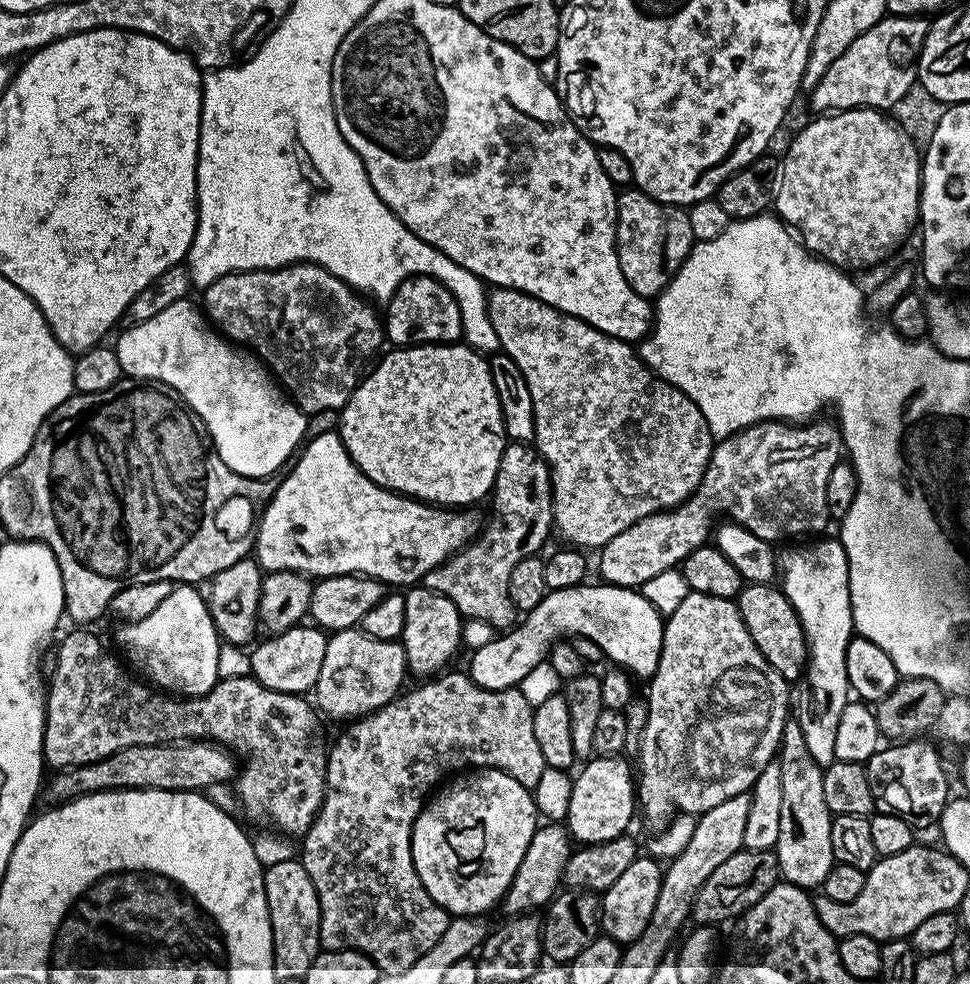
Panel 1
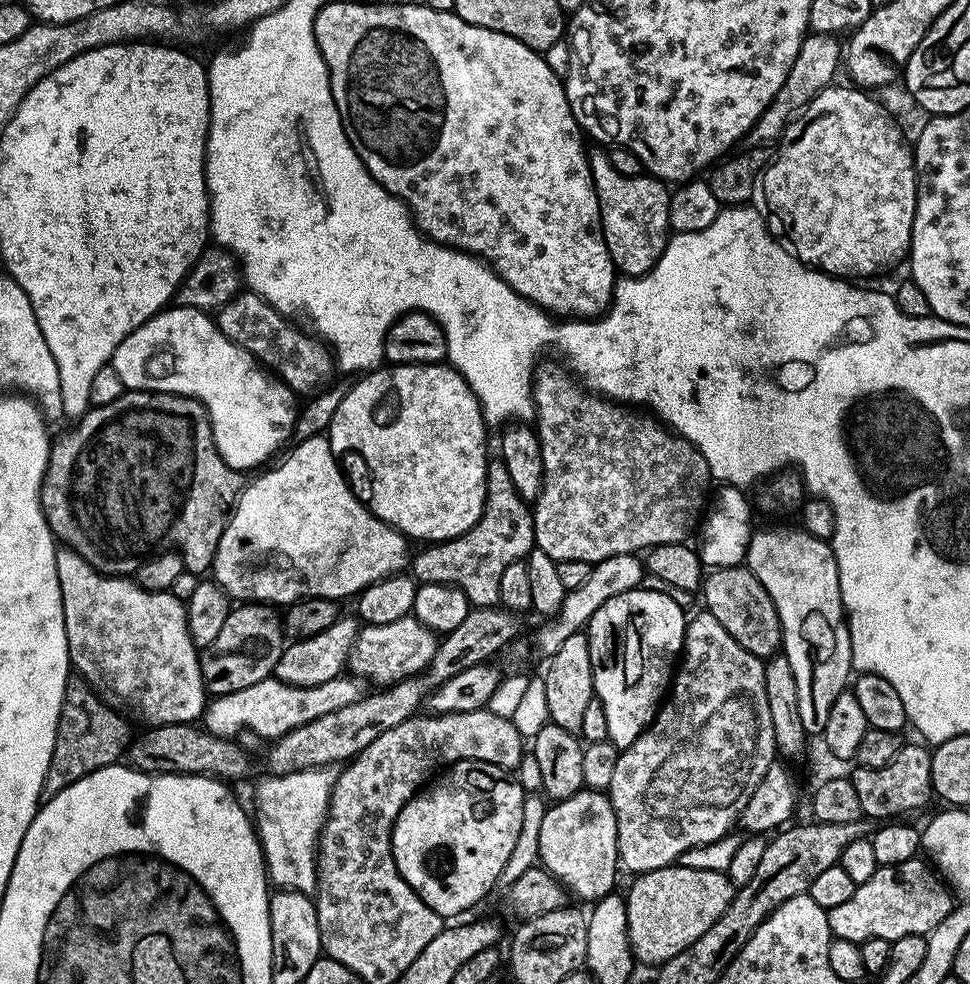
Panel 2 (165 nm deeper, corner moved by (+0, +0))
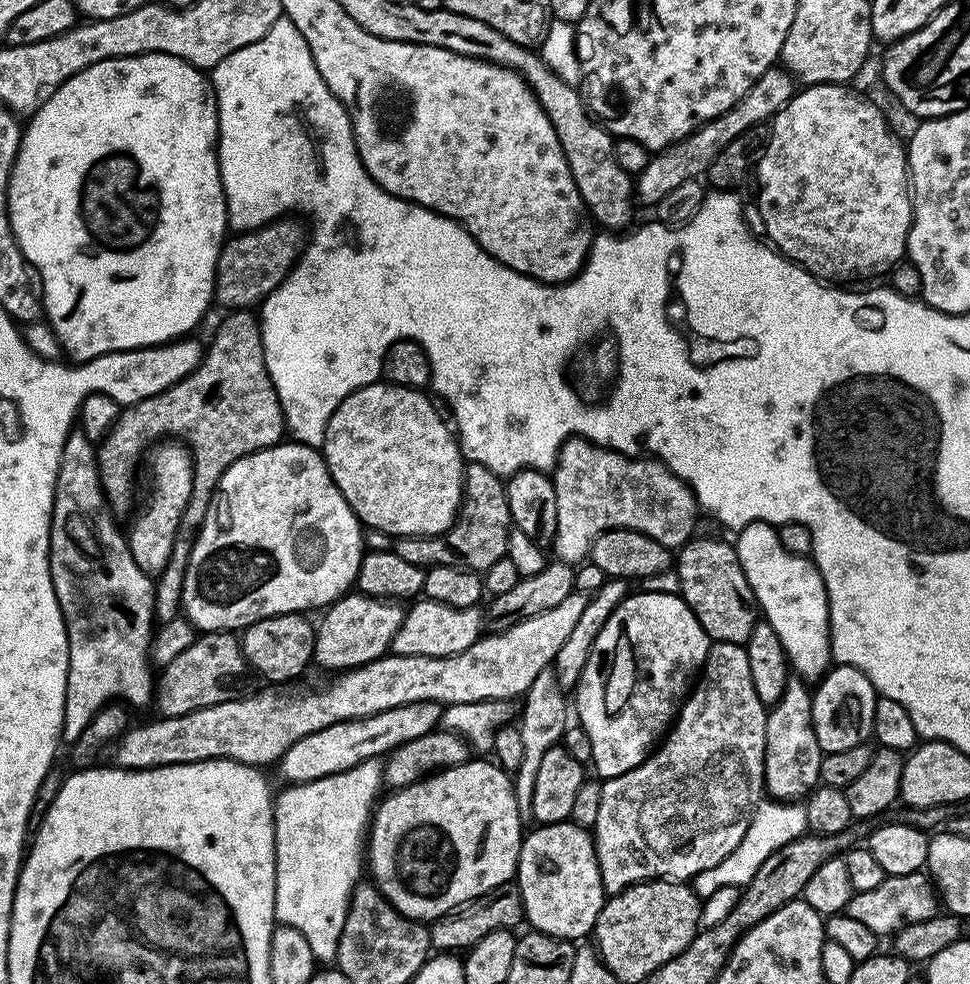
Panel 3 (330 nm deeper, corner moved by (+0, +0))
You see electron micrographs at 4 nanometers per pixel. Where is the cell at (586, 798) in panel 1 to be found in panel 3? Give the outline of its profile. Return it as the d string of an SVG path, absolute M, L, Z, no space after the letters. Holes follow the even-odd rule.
M571 819L557 824L541 824L533 829L520 843L514 877L514 883L520 889L524 920L532 923L529 925L535 931L547 936L583 941L596 925L606 899L593 833L581 824L573 824Z

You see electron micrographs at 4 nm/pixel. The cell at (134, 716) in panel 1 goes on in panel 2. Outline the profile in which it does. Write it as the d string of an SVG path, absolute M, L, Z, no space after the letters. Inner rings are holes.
M69 679L60 711L54 754L46 770L43 795L49 797L58 794L86 774L117 763L125 755L134 736L123 718L117 709L100 699L85 680Z

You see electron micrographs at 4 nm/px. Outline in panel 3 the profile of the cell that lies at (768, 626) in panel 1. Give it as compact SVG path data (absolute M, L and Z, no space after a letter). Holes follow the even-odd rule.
M693 538L679 549L674 571L680 579L679 595L698 618L702 630L706 630L709 641L747 645L750 630L758 623L758 605L733 545L724 540Z

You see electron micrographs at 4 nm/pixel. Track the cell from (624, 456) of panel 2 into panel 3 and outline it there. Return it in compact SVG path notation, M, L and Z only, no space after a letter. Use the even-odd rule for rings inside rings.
M573 438L561 446L559 454L556 455L556 466L551 469L550 475L552 477L552 485L554 486L554 494L558 497L558 530L556 531L556 539L554 541L554 549L556 548L555 559L557 561L573 566L579 565L591 553L592 543L596 541L598 534L602 534L606 530L614 530L615 528L629 528L635 532L641 532L650 538L654 538L654 542L662 542L662 546L673 550L683 548L689 540L693 539L695 532L692 531L696 528L696 512L698 513L696 495L688 489L688 483L674 475L661 460L624 456L622 453L613 450L613 448L600 448L597 444L591 444L589 440Z

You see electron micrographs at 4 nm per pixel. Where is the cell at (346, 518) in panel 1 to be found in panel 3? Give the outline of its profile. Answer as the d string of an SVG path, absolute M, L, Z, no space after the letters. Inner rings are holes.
M281 442L273 448L263 448L257 452L252 452L249 456L238 458L222 474L220 487L216 489L204 516L199 531L195 535L195 540L188 552L188 561L184 568L184 577L180 583L180 607L183 619L191 622L197 633L205 632L230 632L249 628L254 622L262 618L271 616L281 616L291 612L307 613L307 608L327 609L336 603L341 596L345 595L355 585L358 566L362 562L366 551L365 529L362 527L360 519L354 514L354 510L342 498L342 490L332 481L332 475L328 472L328 467L323 455L317 449L298 444L295 442Z

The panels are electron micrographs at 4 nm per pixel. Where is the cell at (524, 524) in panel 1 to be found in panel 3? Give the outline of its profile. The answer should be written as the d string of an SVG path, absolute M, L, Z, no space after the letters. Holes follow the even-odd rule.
M469 463L464 469L460 512L448 531L442 536L406 536L397 539L394 550L398 558L425 570L454 566L483 574L490 570L490 566L494 566L494 562L498 562L498 558L507 556L508 539L513 527L505 481L486 466Z

